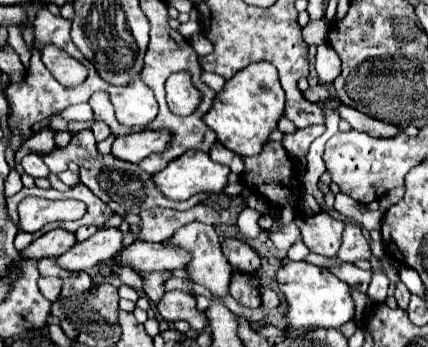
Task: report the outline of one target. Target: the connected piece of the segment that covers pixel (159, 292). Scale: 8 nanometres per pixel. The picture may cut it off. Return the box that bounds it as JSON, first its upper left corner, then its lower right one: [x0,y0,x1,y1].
[136,271,172,303]

